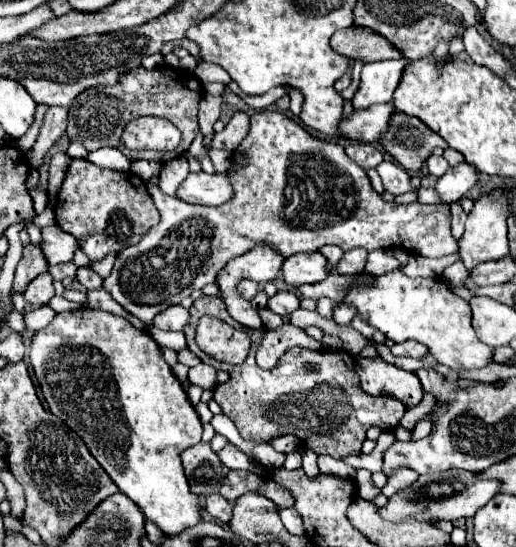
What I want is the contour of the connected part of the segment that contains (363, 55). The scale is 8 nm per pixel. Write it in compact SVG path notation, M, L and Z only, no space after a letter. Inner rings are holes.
M357 25L339 29L331 37L331 47L337 53L341 53L349 59L359 59L363 63L401 57L401 53L385 37L373 33L371 29L363 29Z

